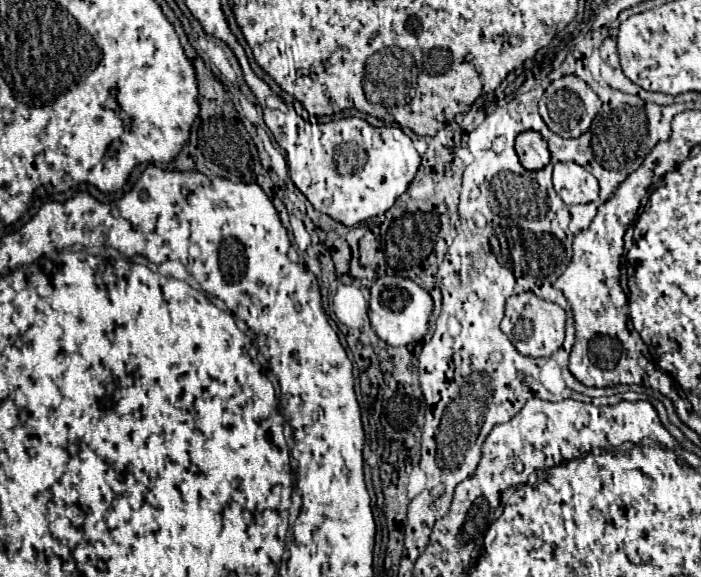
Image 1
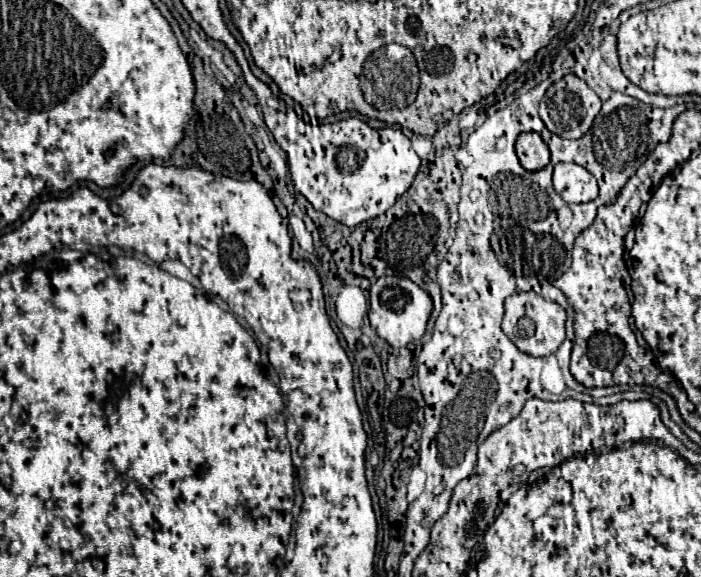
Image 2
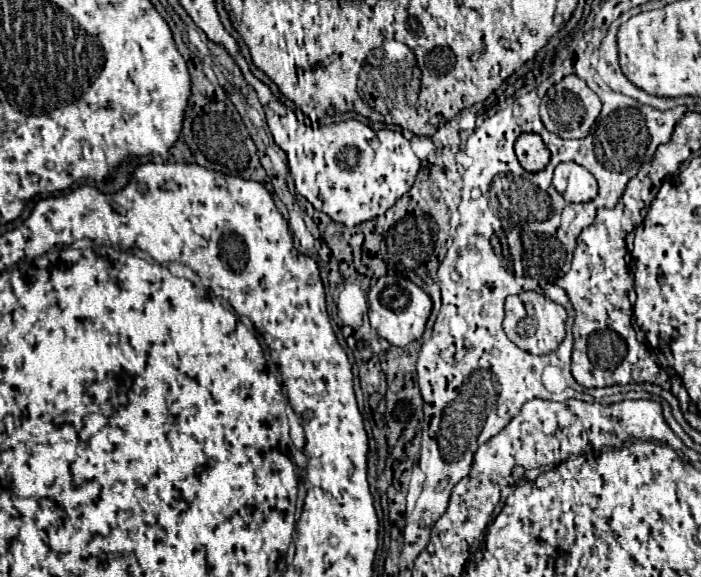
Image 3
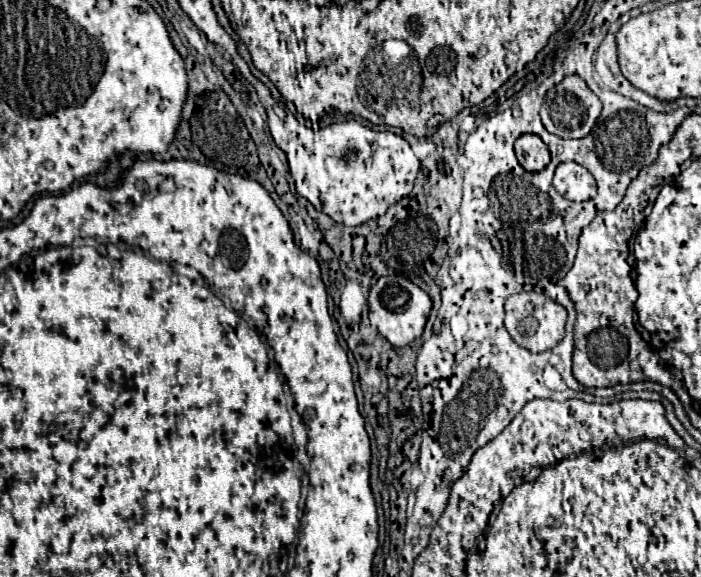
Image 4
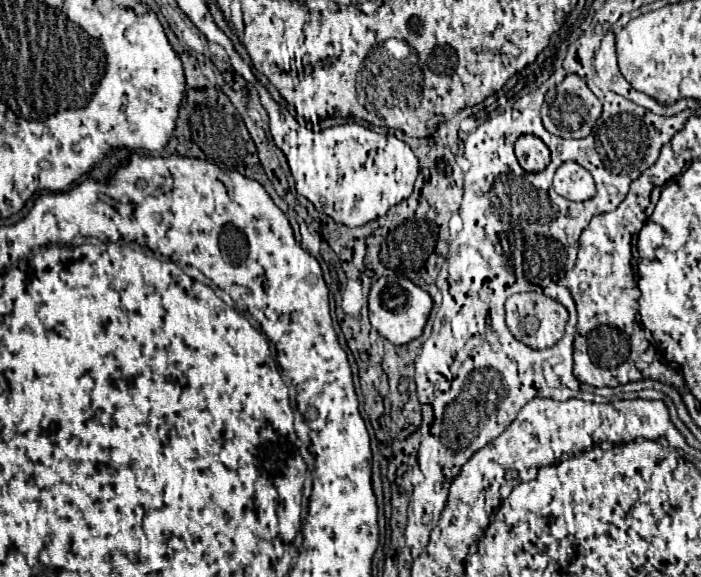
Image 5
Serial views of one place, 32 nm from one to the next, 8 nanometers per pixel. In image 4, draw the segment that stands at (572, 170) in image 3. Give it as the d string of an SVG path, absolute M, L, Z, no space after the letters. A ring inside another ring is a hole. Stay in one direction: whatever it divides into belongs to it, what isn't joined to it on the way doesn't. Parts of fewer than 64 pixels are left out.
M564 162L556 168L554 188L558 194L572 202L584 202L596 196L594 176L576 162Z

